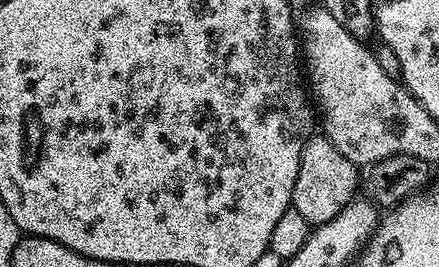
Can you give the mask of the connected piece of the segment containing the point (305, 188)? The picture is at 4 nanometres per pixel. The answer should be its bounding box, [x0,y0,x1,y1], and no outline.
[291,136,361,228]

